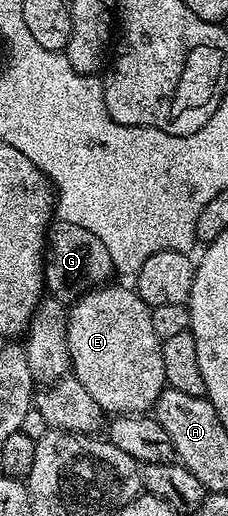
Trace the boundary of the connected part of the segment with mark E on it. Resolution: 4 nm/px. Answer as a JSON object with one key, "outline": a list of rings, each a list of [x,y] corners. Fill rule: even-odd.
{"outline":[[[106,283],[98,288],[91,288],[82,296],[72,301],[71,307],[68,309],[67,315],[69,321],[65,327],[65,337],[67,338],[67,346],[69,347],[69,366],[71,374],[79,382],[83,382],[83,387],[87,390],[87,394],[91,394],[91,398],[95,398],[95,402],[99,402],[102,413],[105,414],[145,414],[156,404],[159,394],[167,386],[165,383],[165,375],[163,374],[163,354],[161,353],[161,340],[155,334],[155,330],[151,327],[151,309],[149,305],[143,302],[143,298],[132,287],[124,288],[121,284]]]}

